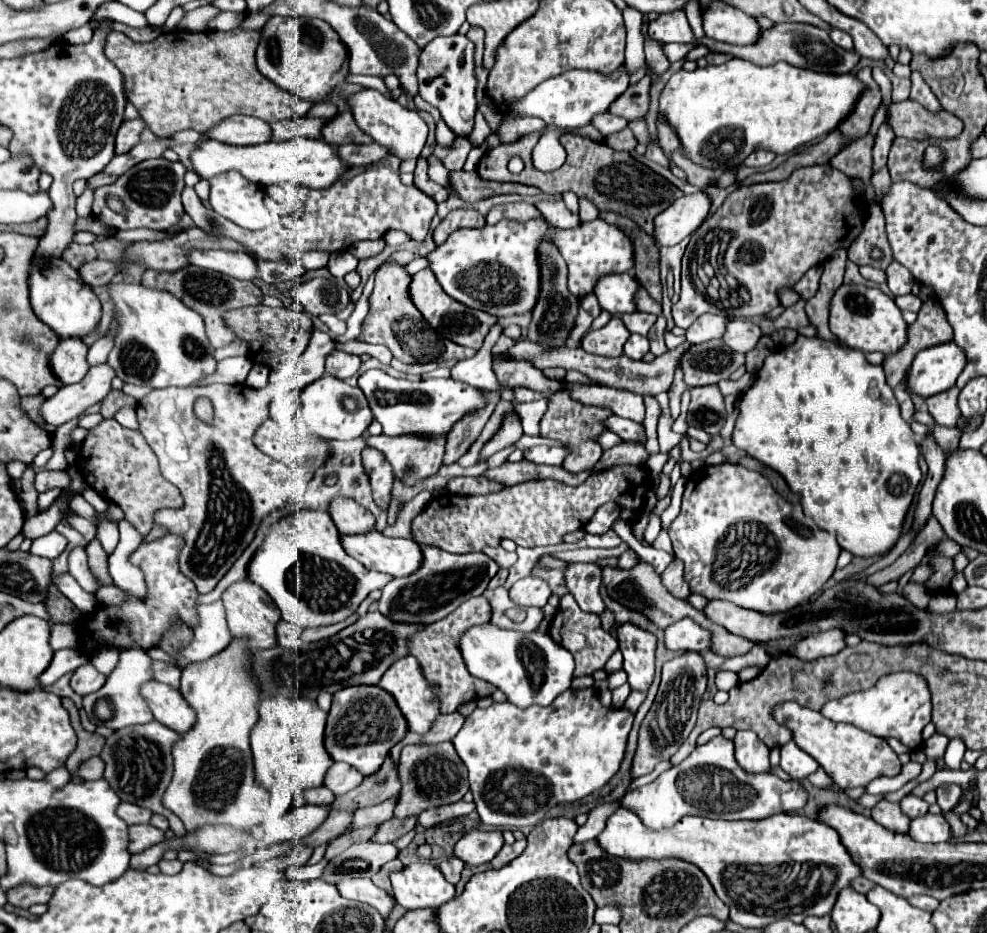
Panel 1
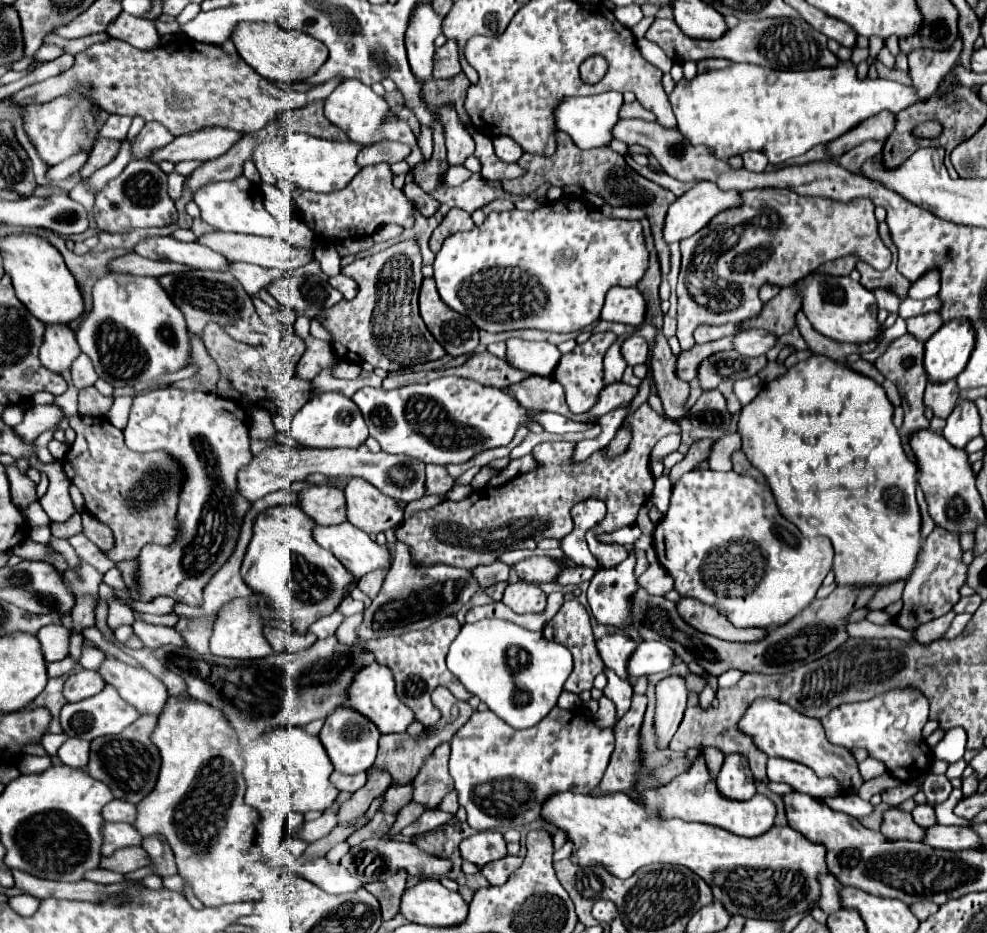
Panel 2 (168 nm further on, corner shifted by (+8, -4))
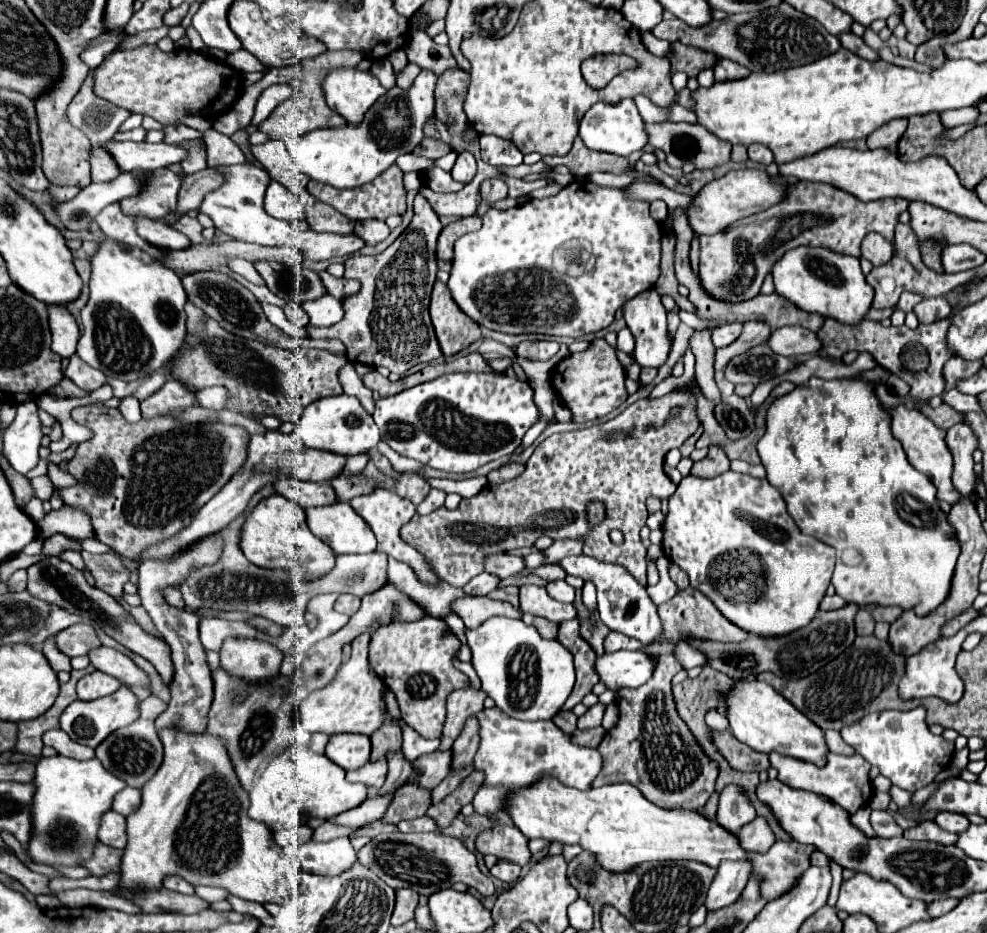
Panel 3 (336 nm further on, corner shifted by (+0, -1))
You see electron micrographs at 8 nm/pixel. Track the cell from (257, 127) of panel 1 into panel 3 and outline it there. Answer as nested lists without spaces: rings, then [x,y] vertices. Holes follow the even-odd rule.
[[[105,142],[103,144],[121,170],[155,170],[171,164],[179,164],[187,156],[187,148],[175,144],[133,144],[133,142]]]

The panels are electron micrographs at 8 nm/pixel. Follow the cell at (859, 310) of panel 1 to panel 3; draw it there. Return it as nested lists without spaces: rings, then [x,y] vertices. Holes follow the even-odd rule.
[[[799,246],[789,250],[773,266],[775,292],[785,296],[797,308],[807,312],[817,312],[823,318],[833,318],[841,324],[859,324],[865,320],[865,314],[873,304],[873,288],[865,282],[865,276],[859,266],[859,258],[837,254],[823,248],[805,248]]]

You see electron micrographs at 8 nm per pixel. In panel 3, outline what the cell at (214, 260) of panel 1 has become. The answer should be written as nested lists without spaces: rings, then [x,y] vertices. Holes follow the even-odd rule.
[[[139,216],[137,218],[137,232],[143,240],[147,240],[149,244],[161,248],[161,250],[185,250],[185,248],[191,248],[191,240],[171,228],[169,224],[163,224],[163,222],[157,222],[157,220],[151,220],[151,218],[143,218]]]

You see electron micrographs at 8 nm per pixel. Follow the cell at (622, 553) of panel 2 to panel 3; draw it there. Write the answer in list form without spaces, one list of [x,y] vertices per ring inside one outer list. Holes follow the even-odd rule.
[[[671,392],[657,400],[637,400],[605,424],[545,438],[535,448],[521,476],[503,484],[485,486],[477,496],[461,500],[457,510],[437,508],[437,512],[427,516],[415,514],[401,528],[401,538],[429,560],[429,566],[441,580],[453,586],[465,586],[473,576],[483,572],[485,556],[533,546],[541,536],[551,536],[553,540],[585,536],[585,542],[591,544],[591,554],[587,556],[599,560],[631,560],[611,564],[625,566],[647,586],[647,562],[633,562],[641,558],[635,546],[641,544],[639,530],[647,520],[645,500],[647,496],[667,498],[677,488],[663,472],[663,460],[671,448],[681,446],[697,428],[699,420],[691,392]],[[589,500],[601,500],[607,508],[605,520],[593,530],[589,530],[585,516],[585,504]],[[613,528],[625,534],[625,548],[609,542]]]

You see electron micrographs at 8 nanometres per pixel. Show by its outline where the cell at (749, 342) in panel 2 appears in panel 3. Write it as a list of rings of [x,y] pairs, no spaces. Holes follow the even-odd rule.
[[[783,326],[771,332],[767,346],[781,354],[781,356],[799,356],[799,354],[813,354],[821,350],[821,342],[817,334],[797,326]]]

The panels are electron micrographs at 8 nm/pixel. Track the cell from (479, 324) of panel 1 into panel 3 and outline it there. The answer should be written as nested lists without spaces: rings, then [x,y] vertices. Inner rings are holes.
[[[437,280],[433,286],[429,310],[439,346],[445,356],[455,356],[469,344],[481,340],[479,324],[465,316],[457,304],[453,304],[453,296],[449,296],[449,288],[441,280]]]

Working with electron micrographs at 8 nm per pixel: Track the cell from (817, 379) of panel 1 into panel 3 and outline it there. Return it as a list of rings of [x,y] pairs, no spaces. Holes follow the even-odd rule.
[[[811,376],[809,382],[805,382],[803,386],[797,386],[793,392],[775,398],[775,402],[767,410],[765,434],[757,442],[757,452],[759,452],[761,464],[767,470],[767,480],[781,492],[783,500],[787,502],[787,512],[797,522],[799,530],[803,534],[815,536],[817,540],[821,540],[821,542],[825,542],[837,550],[837,570],[833,572],[831,584],[835,586],[835,590],[841,598],[845,598],[847,602],[857,602],[861,606],[875,602],[879,606],[901,606],[903,610],[913,608],[919,616],[931,612],[947,598],[953,568],[955,568],[955,562],[959,556],[959,546],[957,546],[957,540],[953,536],[953,528],[947,522],[947,514],[943,514],[941,508],[937,506],[935,486],[927,480],[927,476],[923,476],[921,472],[917,472],[909,464],[901,442],[897,442],[897,438],[891,434],[891,414],[879,402],[879,398],[875,394],[875,386],[871,382],[865,382],[859,378],[821,380],[817,376]]]

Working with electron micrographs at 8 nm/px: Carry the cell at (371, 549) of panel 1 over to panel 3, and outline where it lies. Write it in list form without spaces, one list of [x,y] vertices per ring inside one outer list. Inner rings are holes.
[[[345,502],[325,508],[307,508],[307,524],[335,554],[369,554],[377,550],[373,530]]]

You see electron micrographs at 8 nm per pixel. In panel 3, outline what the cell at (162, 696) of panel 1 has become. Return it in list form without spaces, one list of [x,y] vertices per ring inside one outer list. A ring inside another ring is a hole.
[[[101,646],[101,648],[95,648],[91,650],[89,654],[89,660],[91,664],[117,678],[121,684],[125,686],[141,686],[141,688],[149,688],[149,676],[145,676],[145,670],[141,670],[129,656],[125,656],[123,652],[115,650],[115,648],[107,648],[107,646]]]

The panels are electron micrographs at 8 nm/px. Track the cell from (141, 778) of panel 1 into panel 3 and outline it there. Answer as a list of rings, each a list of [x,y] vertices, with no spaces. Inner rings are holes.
[[[149,696],[145,698],[141,704],[141,716],[125,726],[125,728],[119,728],[117,732],[109,734],[99,746],[97,746],[97,758],[101,760],[101,764],[113,772],[119,780],[123,780],[127,786],[133,786],[137,790],[143,788],[145,782],[149,782],[149,778],[155,776],[157,768],[161,766],[161,760],[163,760],[163,746],[161,746],[161,740],[157,736],[157,730],[155,730],[155,718],[165,712],[167,704],[157,698],[157,696]]]

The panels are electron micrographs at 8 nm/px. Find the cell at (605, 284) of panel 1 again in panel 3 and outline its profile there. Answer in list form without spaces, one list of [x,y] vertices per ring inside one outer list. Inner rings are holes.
[[[653,288],[637,294],[633,300],[623,304],[623,318],[635,336],[633,358],[639,362],[639,366],[659,368],[665,362],[671,348],[671,342],[667,338],[667,310],[661,304],[661,296]]]

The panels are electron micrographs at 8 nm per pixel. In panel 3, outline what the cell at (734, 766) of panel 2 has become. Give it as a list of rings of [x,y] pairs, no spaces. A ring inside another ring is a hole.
[[[737,784],[725,786],[719,798],[717,822],[729,832],[739,832],[739,828],[749,824],[753,816],[755,816],[755,808],[753,802],[749,800],[749,794]]]

